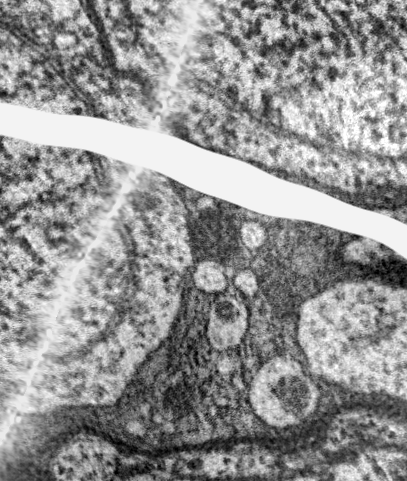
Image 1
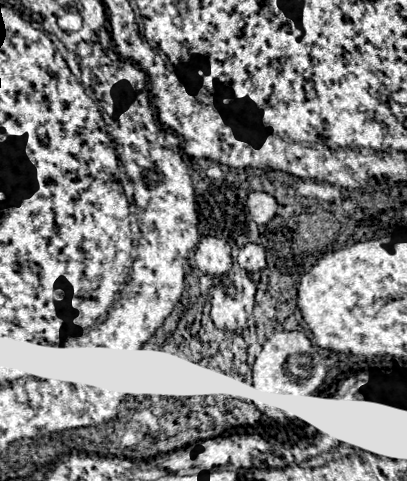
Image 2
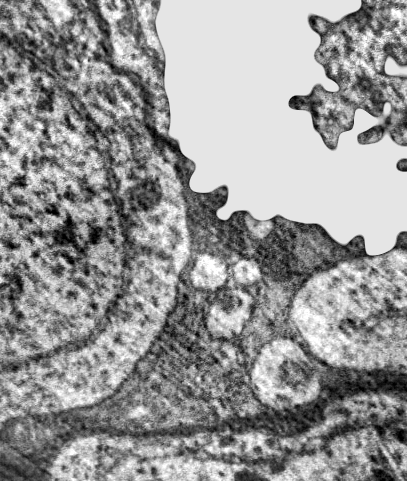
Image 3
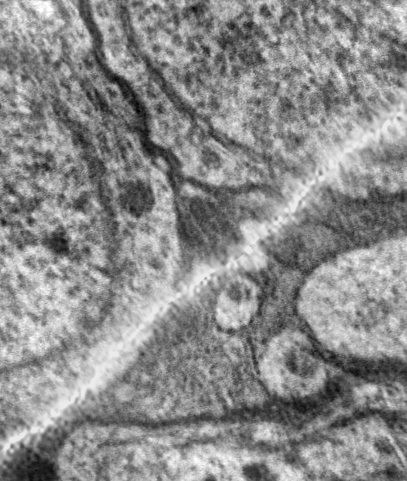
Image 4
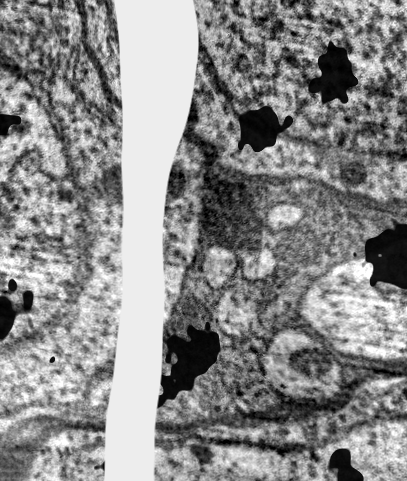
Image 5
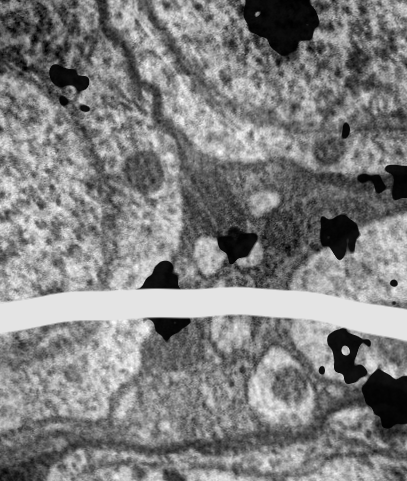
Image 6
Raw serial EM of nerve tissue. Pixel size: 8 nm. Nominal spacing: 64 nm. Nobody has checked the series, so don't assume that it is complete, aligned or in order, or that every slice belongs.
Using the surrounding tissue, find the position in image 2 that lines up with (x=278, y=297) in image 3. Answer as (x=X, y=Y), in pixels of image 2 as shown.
(x=282, y=282)

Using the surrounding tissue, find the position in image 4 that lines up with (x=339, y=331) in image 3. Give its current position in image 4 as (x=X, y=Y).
(x=347, y=323)

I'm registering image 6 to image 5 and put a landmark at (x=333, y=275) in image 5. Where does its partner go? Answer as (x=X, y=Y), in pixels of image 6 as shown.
(x=311, y=264)

